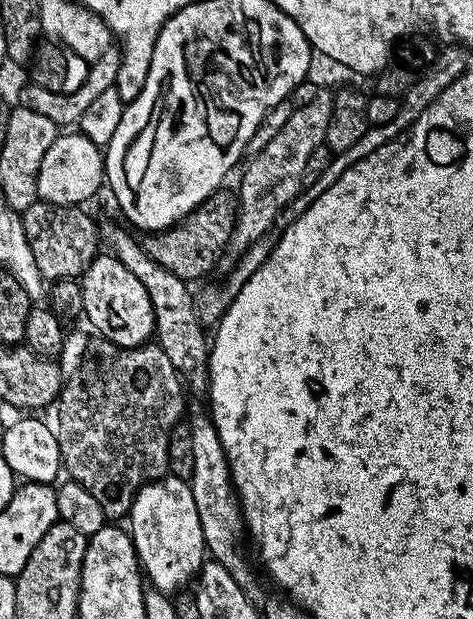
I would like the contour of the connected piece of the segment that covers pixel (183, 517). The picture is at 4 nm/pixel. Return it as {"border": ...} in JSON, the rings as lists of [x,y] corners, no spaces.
{"border":[[[170,474],[144,484],[127,515],[129,531],[140,567],[159,592],[176,593],[190,577],[198,575],[207,556],[193,492],[188,481]]]}

